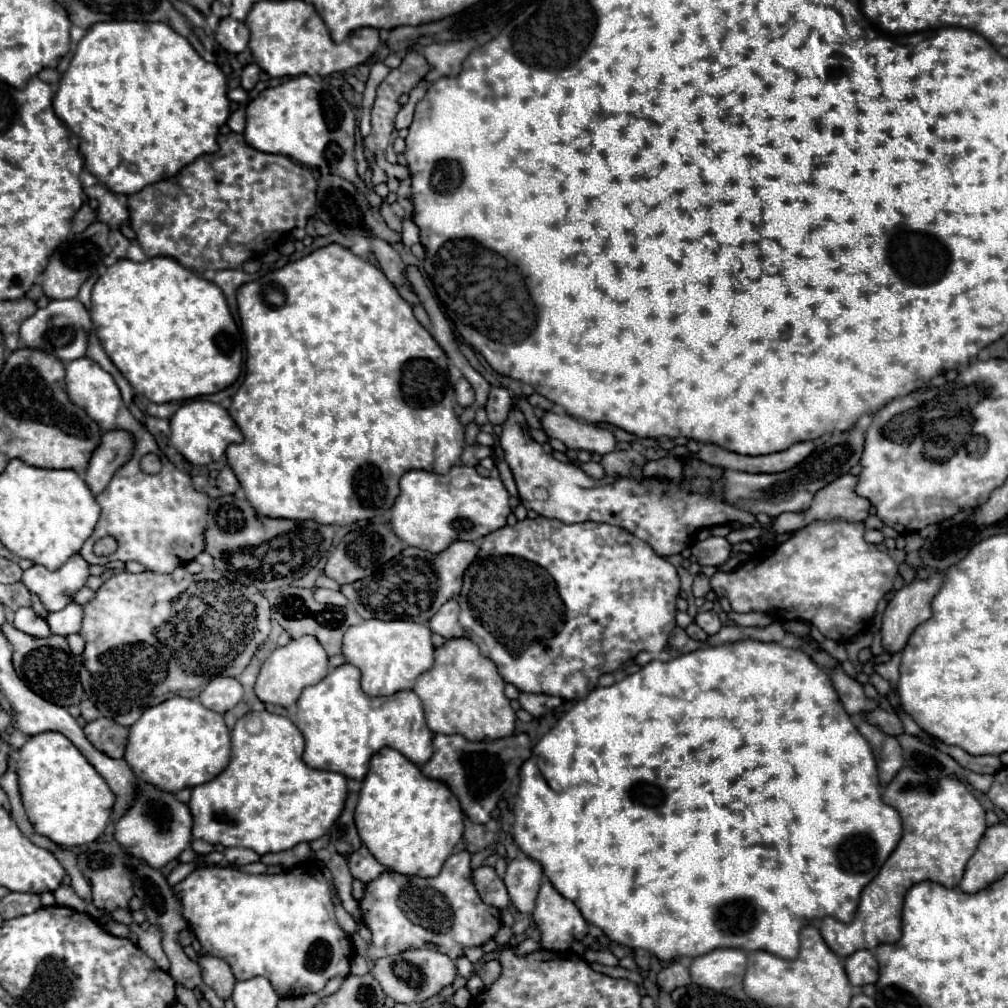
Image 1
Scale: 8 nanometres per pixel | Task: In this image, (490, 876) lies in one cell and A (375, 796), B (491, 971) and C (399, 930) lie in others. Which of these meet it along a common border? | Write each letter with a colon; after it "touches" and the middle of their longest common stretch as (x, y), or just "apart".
A: apart
B: apart
C: touches (480, 896)

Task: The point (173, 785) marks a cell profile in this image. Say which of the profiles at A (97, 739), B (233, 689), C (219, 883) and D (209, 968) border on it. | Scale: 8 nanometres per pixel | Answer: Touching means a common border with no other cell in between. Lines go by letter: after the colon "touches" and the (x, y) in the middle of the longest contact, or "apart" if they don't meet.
A: touches (126, 743)
B: touches (209, 708)
C: apart
D: apart

